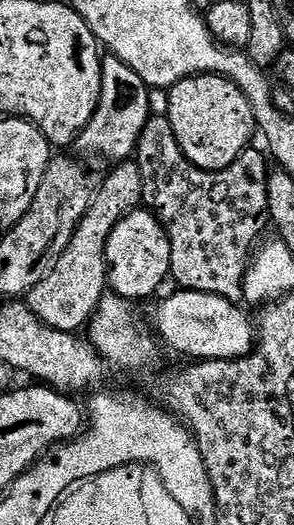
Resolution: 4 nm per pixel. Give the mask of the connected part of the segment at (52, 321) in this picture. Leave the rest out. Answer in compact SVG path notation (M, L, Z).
M135 160L119 162L109 169L112 170L108 178L101 185L99 182L93 192L90 207L84 218L77 223L66 251L62 251L56 266L26 295L28 309L34 311L42 323L58 331L76 333L91 322L108 289L108 264L104 256L110 231L114 231L114 227L118 227L118 223L130 211L141 208L144 199L142 171L138 171Z

